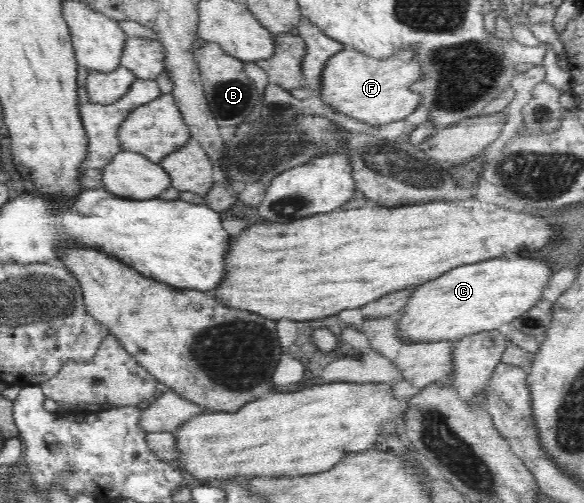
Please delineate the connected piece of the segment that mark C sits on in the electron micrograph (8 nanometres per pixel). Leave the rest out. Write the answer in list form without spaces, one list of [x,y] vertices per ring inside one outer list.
[[[523,256],[489,259],[449,269],[410,293],[398,312],[401,318],[394,326],[394,334],[402,342],[439,343],[497,329],[537,306],[552,276],[547,262]]]

